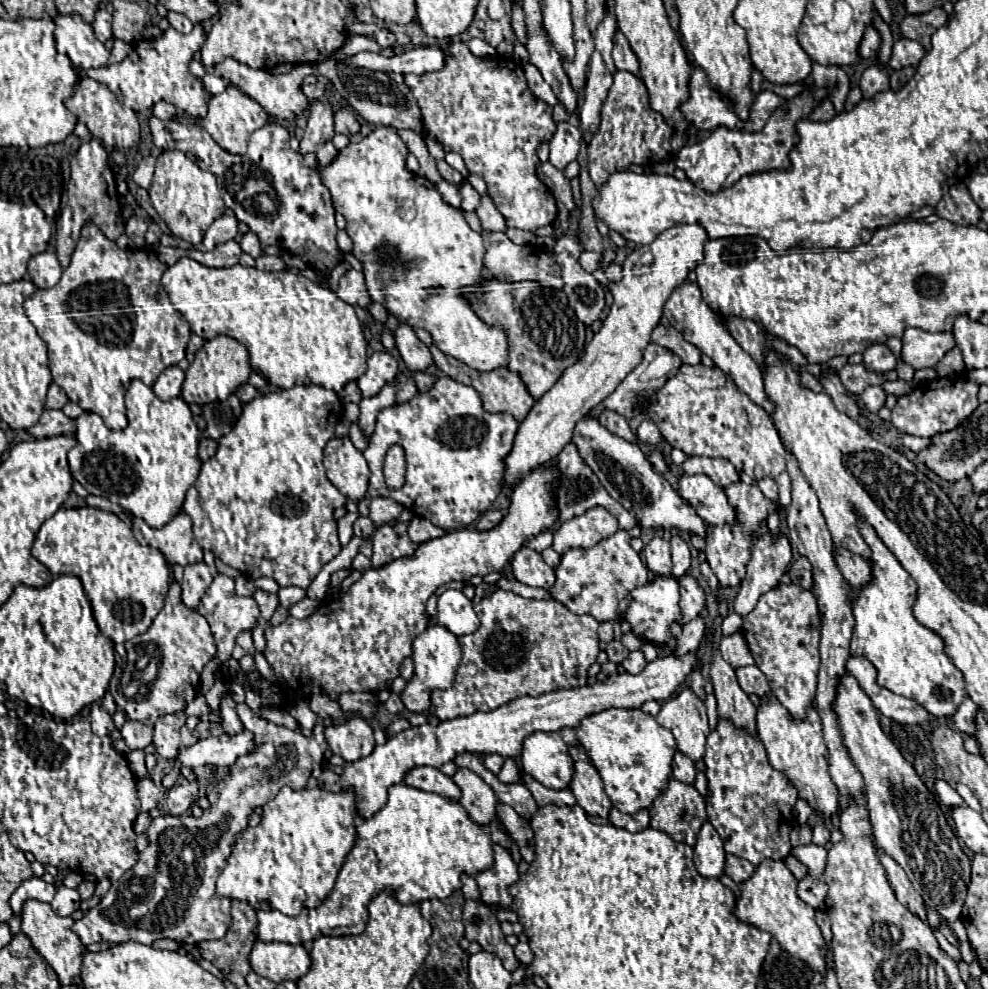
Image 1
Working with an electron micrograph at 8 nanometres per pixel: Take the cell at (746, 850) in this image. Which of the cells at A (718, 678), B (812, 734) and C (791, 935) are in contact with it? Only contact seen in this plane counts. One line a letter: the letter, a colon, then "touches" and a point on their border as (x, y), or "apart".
A: touches (736, 724)
B: touches (775, 767)
C: touches (768, 858)

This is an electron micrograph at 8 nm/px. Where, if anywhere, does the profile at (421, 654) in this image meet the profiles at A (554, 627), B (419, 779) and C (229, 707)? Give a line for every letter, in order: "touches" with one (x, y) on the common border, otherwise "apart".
A: touches (454, 676)
B: apart
C: apart

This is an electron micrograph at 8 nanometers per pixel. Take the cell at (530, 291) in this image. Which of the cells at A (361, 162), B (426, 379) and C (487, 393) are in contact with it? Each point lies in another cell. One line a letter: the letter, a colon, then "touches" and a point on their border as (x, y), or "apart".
A: touches (485, 321)
B: apart
C: touches (522, 383)

